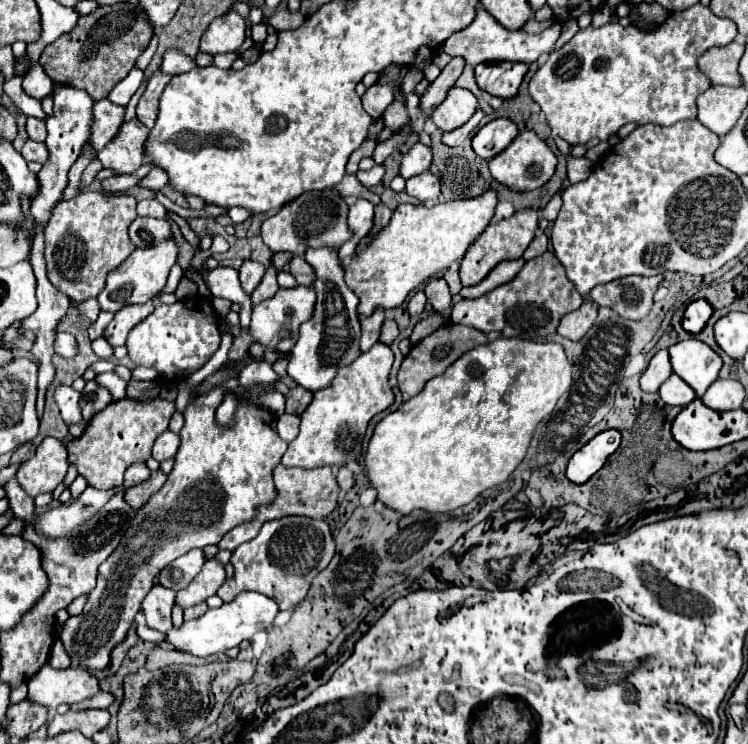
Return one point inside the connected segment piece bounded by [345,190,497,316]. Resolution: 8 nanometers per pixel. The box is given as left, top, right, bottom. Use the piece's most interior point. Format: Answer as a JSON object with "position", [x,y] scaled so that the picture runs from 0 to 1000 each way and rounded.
{"position":[559,325]}

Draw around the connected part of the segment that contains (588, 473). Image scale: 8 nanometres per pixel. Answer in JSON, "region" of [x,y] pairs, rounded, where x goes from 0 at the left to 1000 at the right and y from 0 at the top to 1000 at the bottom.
{"region":[[[809,578],[787,591],[779,602],[774,602],[761,624],[758,624],[758,642],[769,651],[785,648],[806,624],[809,618],[828,602],[830,583],[828,578]]]}

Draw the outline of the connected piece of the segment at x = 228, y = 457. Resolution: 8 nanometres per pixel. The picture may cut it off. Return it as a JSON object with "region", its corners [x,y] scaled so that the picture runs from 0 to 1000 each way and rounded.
{"region":[[[306,508],[250,543],[245,554],[247,573],[239,583],[242,599],[223,648],[197,672],[197,680],[180,685],[164,728],[132,761],[130,788],[116,798],[111,825],[95,828],[87,836],[82,863],[92,882],[106,884],[108,898],[130,901],[146,895],[148,874],[164,863],[189,817],[189,806],[221,761],[258,737],[290,731],[317,704],[338,699],[346,677],[368,672],[370,661],[362,632],[384,605],[384,594],[370,583],[370,559],[324,544],[309,574],[293,573],[287,567],[287,546],[293,546],[301,524],[316,528],[324,539],[332,536],[318,511]]]}

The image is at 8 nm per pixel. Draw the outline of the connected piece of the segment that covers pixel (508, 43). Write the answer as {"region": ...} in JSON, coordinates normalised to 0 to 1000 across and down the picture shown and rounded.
{"region":[[[643,8],[638,13],[635,27],[622,40],[608,43],[590,65],[600,75],[616,75],[616,78],[622,78],[627,89],[638,89],[643,83],[672,83],[672,81],[710,86],[723,73],[734,73],[739,67],[747,46],[750,46],[750,32],[742,32],[742,35],[737,35],[737,38],[721,43],[721,46],[705,46],[699,40],[683,43],[683,40],[667,35],[667,30],[662,30],[662,24],[656,24],[656,19],[651,19],[651,13],[646,13],[646,8]]]}

